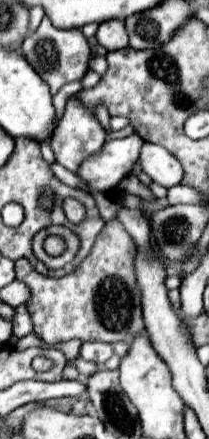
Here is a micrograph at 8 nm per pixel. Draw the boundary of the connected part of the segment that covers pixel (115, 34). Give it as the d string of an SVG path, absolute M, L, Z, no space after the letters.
M112 19L112 21L104 21L98 27L96 39L102 47L106 47L108 51L116 51L116 49L126 49L128 47L128 35L126 35L126 27L124 21L120 19Z

